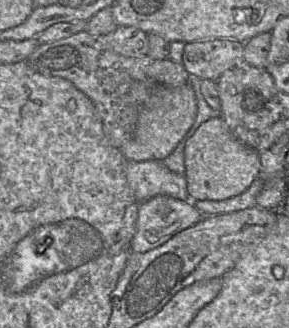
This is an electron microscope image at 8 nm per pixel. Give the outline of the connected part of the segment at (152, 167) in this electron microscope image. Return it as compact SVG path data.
M126 160L125 172L139 204L159 195L190 200L184 174L172 172L161 160Z

